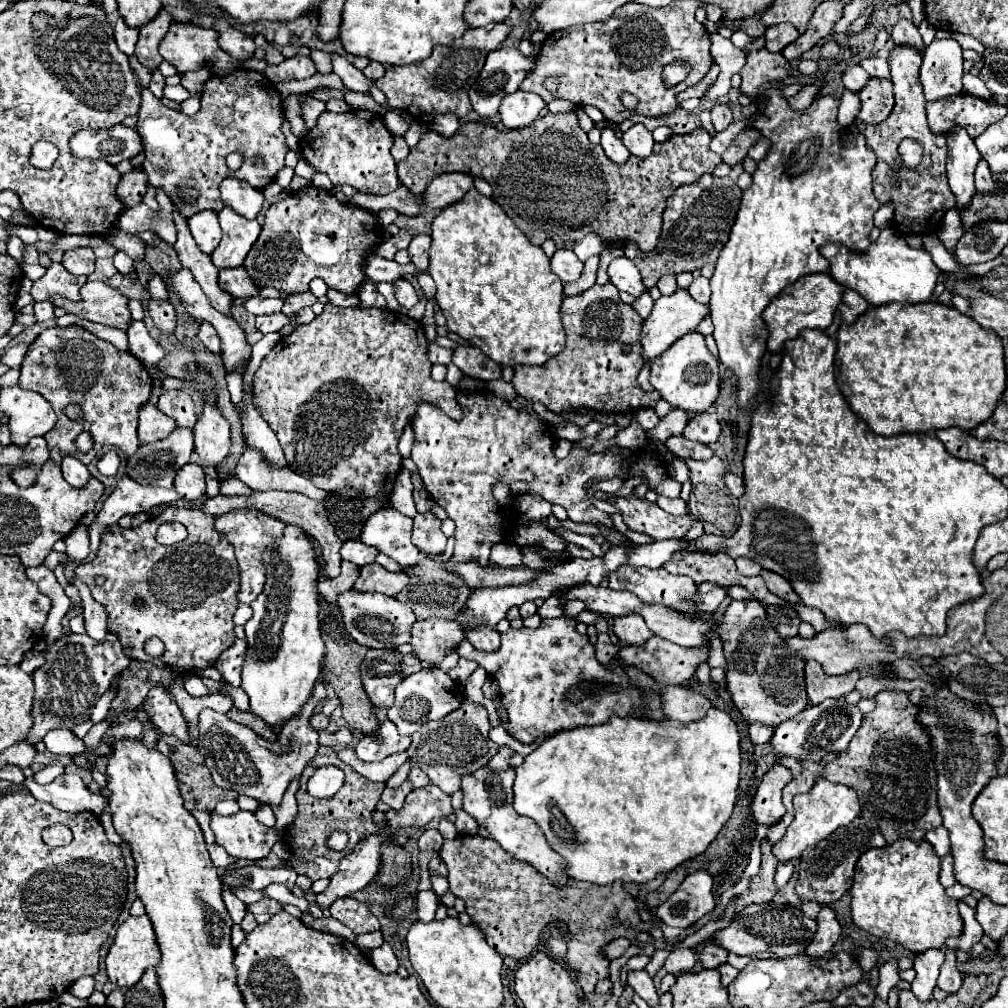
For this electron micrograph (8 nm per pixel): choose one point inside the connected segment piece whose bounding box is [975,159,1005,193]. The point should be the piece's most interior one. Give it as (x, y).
(984, 182)

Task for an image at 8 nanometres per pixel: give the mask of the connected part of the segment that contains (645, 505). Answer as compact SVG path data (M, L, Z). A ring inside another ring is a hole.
M635 493L629 497L607 497L605 501L609 501L623 515L627 529L647 533L651 539L681 539L693 527L691 513L675 517L665 513L657 503L641 499Z

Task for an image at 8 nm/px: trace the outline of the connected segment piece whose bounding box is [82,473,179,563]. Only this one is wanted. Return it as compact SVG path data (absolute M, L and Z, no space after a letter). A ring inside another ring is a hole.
M125 473L119 479L115 491L103 503L103 509L97 513L95 521L87 527L89 537L91 537L91 555L82 562L93 560L103 533L117 527L119 519L123 515L127 515L127 513L131 513L131 515L145 513L145 511L151 511L153 507L159 507L163 503L175 505L177 501L179 501L179 497L177 497L175 489L161 489L161 487L153 487L153 485L141 485Z

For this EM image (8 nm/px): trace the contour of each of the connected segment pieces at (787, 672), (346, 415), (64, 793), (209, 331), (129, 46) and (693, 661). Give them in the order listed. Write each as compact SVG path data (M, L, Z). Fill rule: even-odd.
M733 599L717 627L717 633L723 639L723 651L727 657L727 691L749 723L777 727L805 709L809 703L803 677L805 661L797 655L785 653L781 637L769 625L765 609L757 599Z
M329 303L325 305L325 311L321 315L317 315L311 323L299 325L291 335L281 337L277 341L277 345L271 349L271 353L263 359L261 367L255 373L253 403L259 409L259 413L263 415L263 419L269 423L269 427L275 431L289 467L295 473L303 475L305 479L313 481L319 489L325 489L325 491L347 493L345 489L355 489L355 493L369 495L369 497L373 497L377 493L391 493L395 477L401 471L401 461L403 461L399 451L397 451L397 441L399 441L405 425L411 421L411 417L415 413L415 407L417 407L417 401L429 401L429 403L441 407L441 411L445 411L453 419L461 419L463 417L461 405L455 399L457 391L447 381L437 383L437 381L431 379L431 361L427 359L427 343L429 341L425 337L423 325L419 321L411 319L409 315L403 315L403 313L397 313L397 311L389 311L389 309L377 309L377 307L371 307L371 309L363 309L363 307L341 309L341 307L335 307L335 305L329 305Z
M61 775L47 785L37 785L33 777L27 777L25 787L37 801L49 803L67 813L89 811L99 815L107 807L107 799L101 795L89 793L89 789L85 787L79 775Z
M203 323L203 325L199 327L197 337L199 337L199 341L201 341L213 355L219 355L219 357L221 357L221 341L219 341L217 331L213 329L213 325Z
M121 17L115 23L115 41L117 47L125 53L125 55L133 55L133 47L137 43L139 37L139 29L137 27L129 27Z
M655 635L645 645L627 645L627 647L621 647L617 657L621 661L625 661L627 665L637 667L639 671L645 671L647 675L655 677L661 683L669 683L669 681L685 683L687 679L691 679L695 675L695 671L697 671L697 667L701 663L707 663L709 651L711 651L711 643L701 645L701 647L681 647L681 645L675 645L675 643Z

